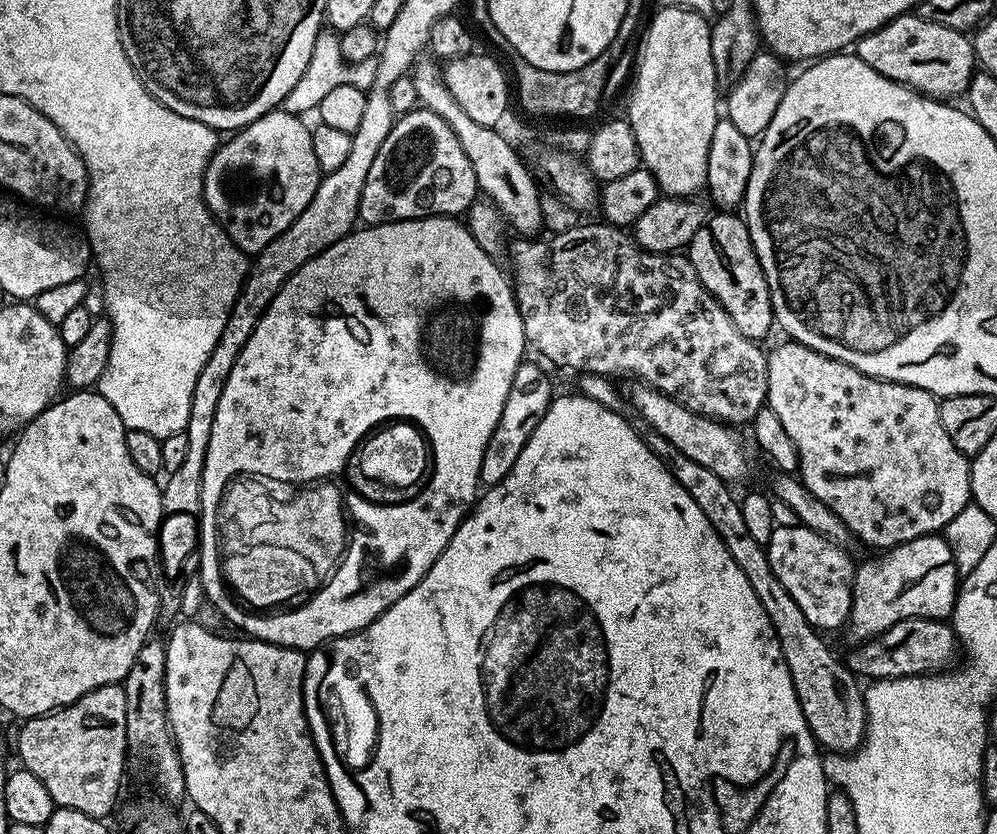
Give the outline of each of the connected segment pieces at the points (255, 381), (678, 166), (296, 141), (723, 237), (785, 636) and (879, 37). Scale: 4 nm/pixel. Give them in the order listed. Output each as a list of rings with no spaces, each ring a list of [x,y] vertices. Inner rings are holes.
[[[424,216],[421,220],[396,220],[393,224],[373,224],[371,226],[360,226],[343,236],[338,242],[334,242],[324,252],[318,253],[310,262],[306,262],[296,271],[289,280],[278,290],[278,294],[270,302],[268,309],[262,314],[262,318],[254,326],[254,334],[242,346],[242,354],[238,354],[238,362],[234,362],[234,370],[226,378],[226,386],[222,389],[222,398],[218,398],[218,406],[214,414],[213,430],[210,432],[210,442],[206,448],[205,468],[202,470],[201,508],[199,519],[199,554],[218,554],[218,546],[224,546],[224,609],[219,615],[237,624],[241,633],[249,637],[265,640],[268,644],[276,644],[279,648],[298,648],[301,650],[316,650],[321,647],[323,640],[335,641],[341,636],[351,636],[352,633],[360,631],[370,622],[374,622],[387,610],[391,604],[398,602],[424,577],[430,570],[430,566],[442,554],[442,550],[450,542],[450,538],[458,530],[460,523],[464,521],[470,509],[478,499],[478,491],[481,487],[480,471],[482,470],[482,454],[486,450],[486,442],[490,442],[490,434],[494,434],[494,426],[498,426],[498,418],[502,418],[502,406],[506,402],[506,394],[514,382],[514,374],[518,366],[525,359],[524,348],[524,320],[520,316],[520,308],[516,305],[516,293],[513,285],[500,273],[501,265],[484,253],[482,246],[474,242],[474,238],[467,230],[467,227],[459,219],[450,216]],[[385,422],[411,422],[420,429],[430,445],[430,475],[427,477],[424,489],[413,498],[403,500],[401,504],[375,504],[359,496],[352,491],[347,483],[324,484],[324,480],[336,480],[345,475],[348,467],[348,456],[356,449],[357,444],[373,431],[377,426]]]
[[[661,8],[649,22],[640,48],[626,119],[638,142],[640,163],[654,174],[661,193],[668,198],[692,198],[708,183],[706,158],[718,119],[718,85],[714,58],[710,58],[712,30],[705,17],[688,8]]]
[[[273,110],[250,122],[227,137],[210,158],[204,175],[204,201],[212,212],[212,218],[220,223],[225,234],[246,254],[261,252],[282,230],[286,230],[306,210],[310,198],[318,190],[322,173],[318,158],[314,158],[312,128],[304,125],[294,112]]]
[[[728,210],[709,215],[688,243],[686,255],[704,289],[730,314],[734,326],[738,326],[746,338],[763,341],[763,336],[774,328],[772,299],[743,215]]]
[[[652,434],[647,441],[653,454],[659,456],[672,471],[672,477],[688,491],[694,502],[698,502],[702,514],[710,518],[710,526],[714,526],[718,538],[722,538],[726,550],[730,550],[730,558],[738,562],[738,570],[742,570],[742,574],[746,574],[746,582],[754,586],[754,594],[758,594],[758,602],[762,602],[762,610],[766,610],[774,626],[782,658],[786,658],[786,666],[794,682],[796,697],[817,745],[821,749],[829,748],[832,754],[855,753],[864,743],[864,724],[867,722],[861,685],[856,685],[857,677],[849,670],[847,663],[828,649],[827,642],[820,637],[823,635],[810,623],[806,614],[798,610],[798,602],[790,598],[790,590],[778,582],[768,561],[765,545],[754,542],[746,521],[742,519],[738,496],[728,489],[731,487],[718,478],[718,474],[710,474],[706,466],[698,466],[698,462],[686,458],[686,454],[674,450],[666,438]]]
[[[919,14],[895,16],[888,24],[857,40],[854,54],[870,70],[878,70],[878,74],[941,102],[951,101],[951,96],[963,97],[978,68],[972,41],[965,33],[924,20]]]

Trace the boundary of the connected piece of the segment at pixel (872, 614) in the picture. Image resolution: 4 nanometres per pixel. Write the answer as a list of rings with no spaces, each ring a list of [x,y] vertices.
[[[943,535],[914,538],[877,556],[880,556],[877,560],[868,560],[855,569],[847,631],[865,641],[881,636],[906,618],[947,621],[951,617],[958,595],[958,573],[951,547]]]

